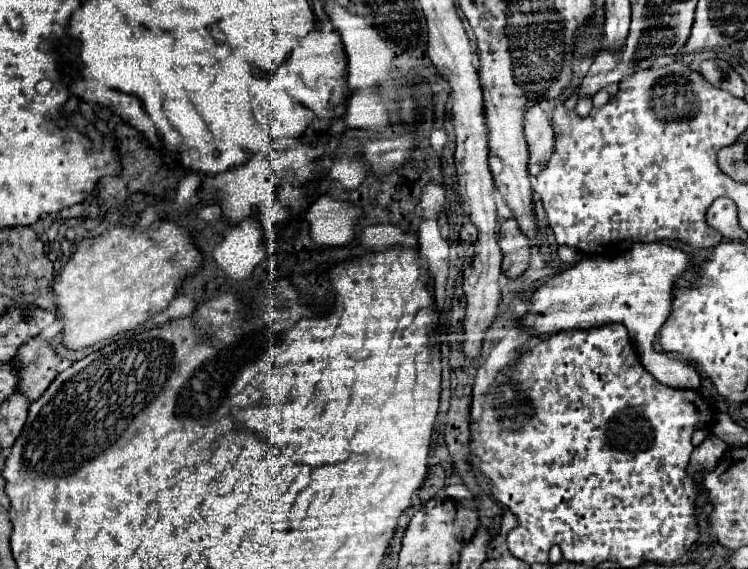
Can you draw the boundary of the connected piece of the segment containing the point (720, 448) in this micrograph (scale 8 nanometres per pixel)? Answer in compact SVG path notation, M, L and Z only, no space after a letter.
M708 434L704 438L704 442L694 448L692 458L690 458L690 466L694 470L710 470L710 466L714 466L722 458L726 448L728 448L726 442L722 442L714 434Z

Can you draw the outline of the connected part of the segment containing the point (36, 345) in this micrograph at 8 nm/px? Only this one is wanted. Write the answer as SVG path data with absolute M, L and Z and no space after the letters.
M34 336L28 344L24 344L16 360L20 362L20 384L18 390L28 396L30 402L38 400L50 382L56 378L56 368L62 362L62 356L52 348L50 340L42 340Z

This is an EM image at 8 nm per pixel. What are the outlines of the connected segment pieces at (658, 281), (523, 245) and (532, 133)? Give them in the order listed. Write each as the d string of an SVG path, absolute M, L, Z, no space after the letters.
M664 242L632 244L618 258L584 256L576 266L550 278L534 296L524 326L538 334L552 334L560 330L594 328L610 322L620 322L628 328L632 342L638 346L644 368L662 384L682 390L698 390L700 376L686 361L664 356L652 348L654 336L672 312L676 278L680 278L692 264L690 254Z
M508 218L498 234L498 244L502 248L504 254L504 262L502 262L502 272L508 278L518 278L524 274L524 270L528 268L530 262L530 240L520 232L518 224L514 218Z
M534 104L526 112L524 134L526 134L526 142L530 150L530 162L528 162L530 176L538 176L542 168L546 168L548 164L550 154L554 150L554 140L556 140L552 120L538 104Z

